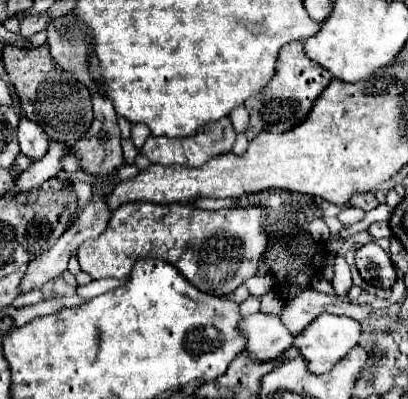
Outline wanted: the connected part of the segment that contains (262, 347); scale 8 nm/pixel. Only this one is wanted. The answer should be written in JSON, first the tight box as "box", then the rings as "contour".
{"box":[241,315,293,361],"contour":[[[249,315],[241,321],[241,329],[247,335],[247,351],[253,361],[275,359],[293,345],[293,335],[279,315]]]}

